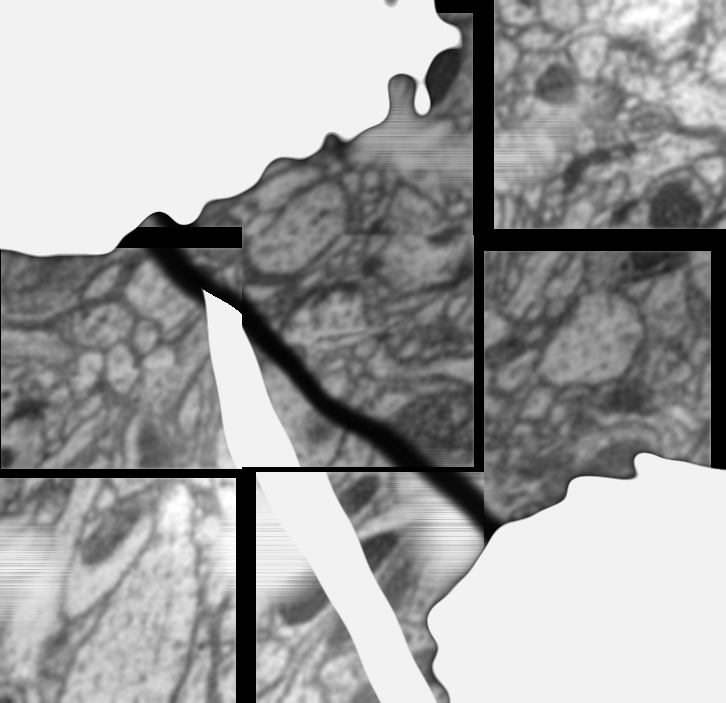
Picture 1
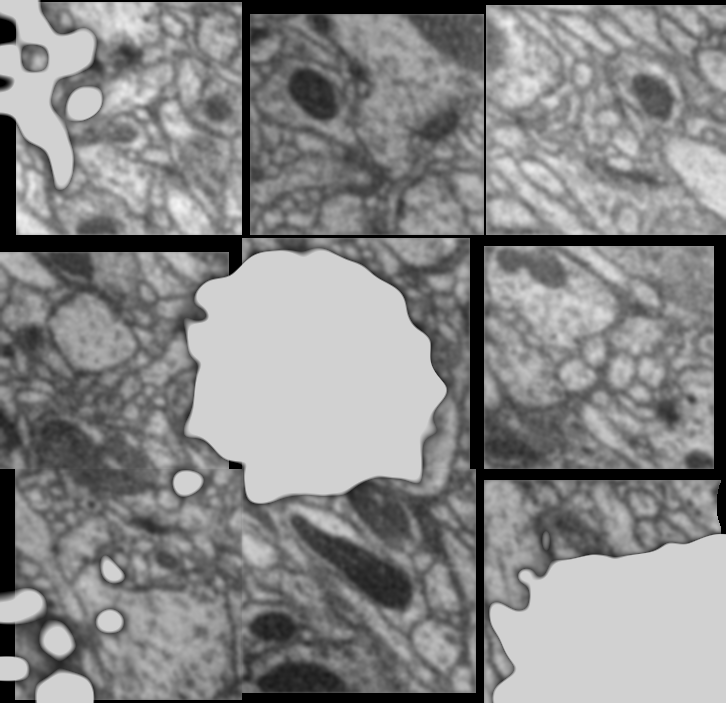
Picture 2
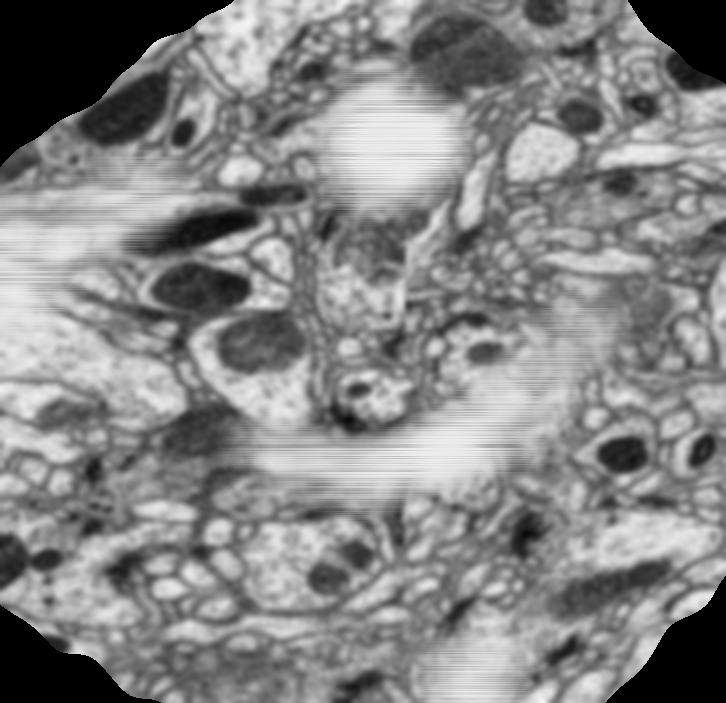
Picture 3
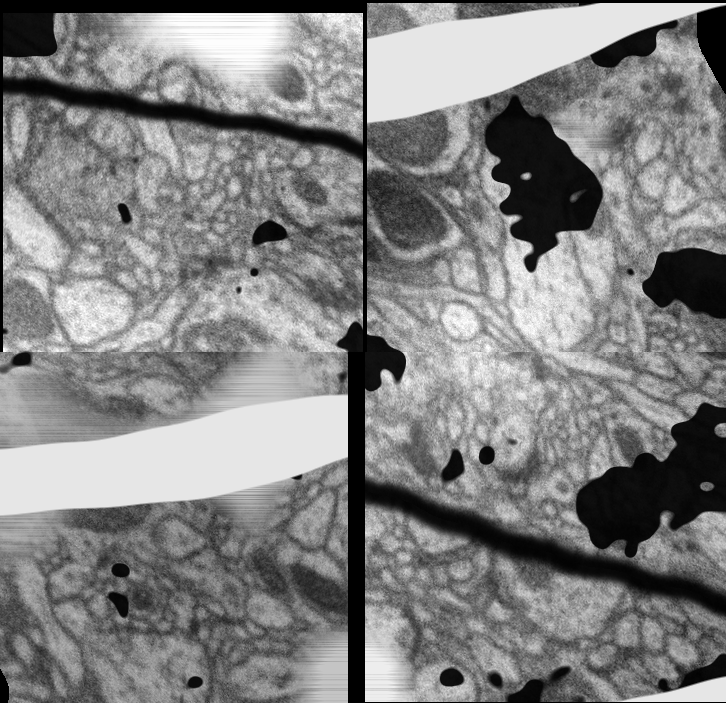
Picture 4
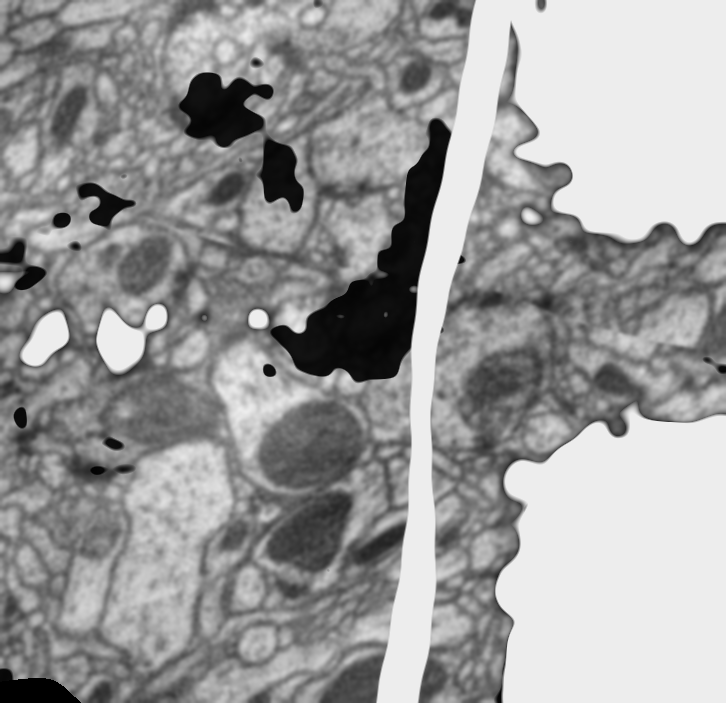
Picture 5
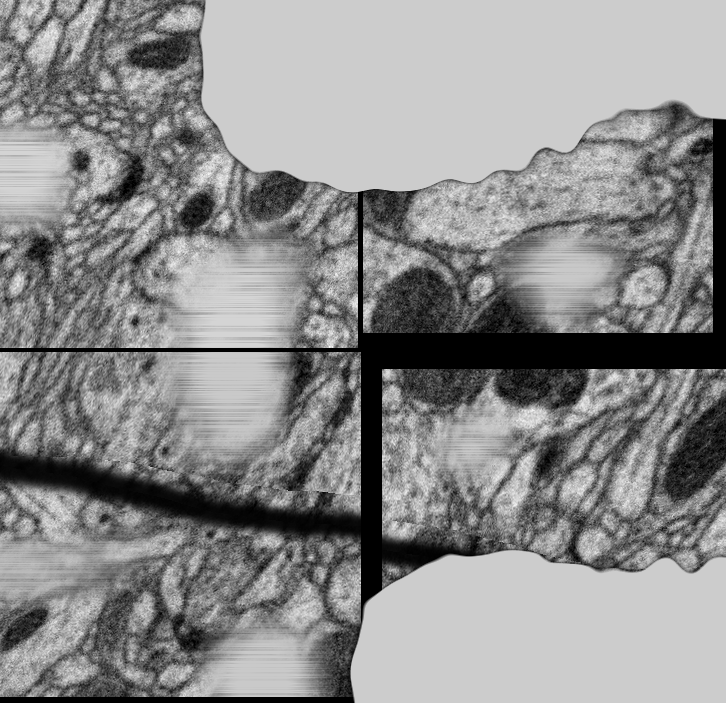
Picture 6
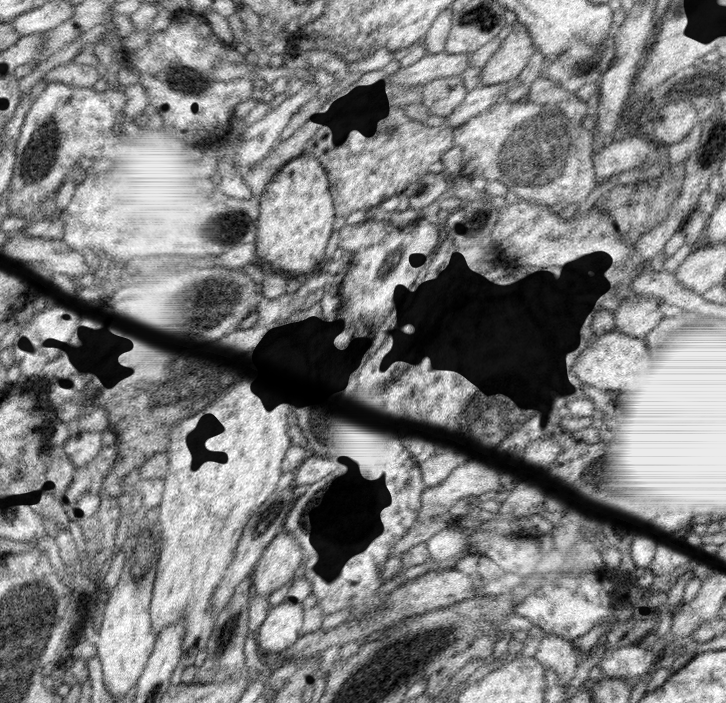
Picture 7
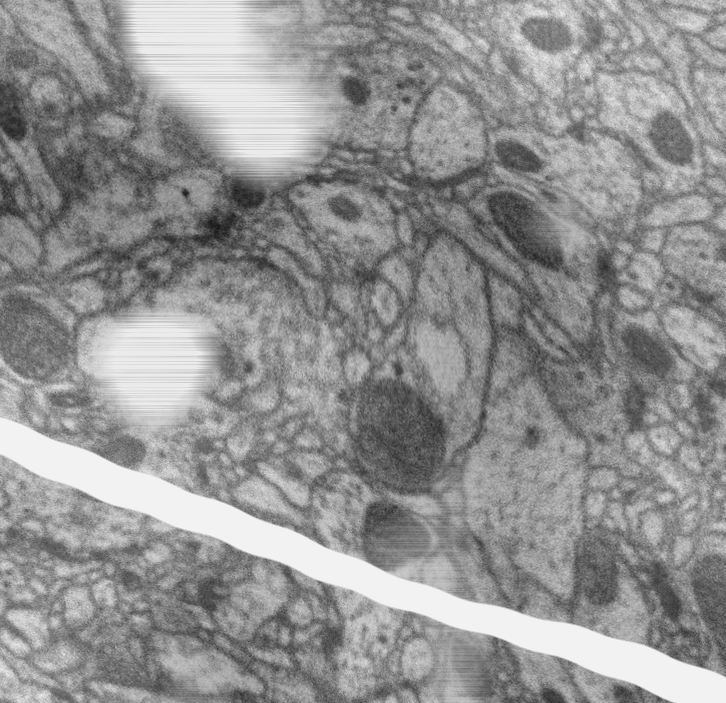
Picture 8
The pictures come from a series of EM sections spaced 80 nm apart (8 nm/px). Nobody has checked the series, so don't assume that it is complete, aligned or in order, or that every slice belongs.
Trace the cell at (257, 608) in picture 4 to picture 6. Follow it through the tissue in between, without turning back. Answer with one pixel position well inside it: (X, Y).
(578, 480)

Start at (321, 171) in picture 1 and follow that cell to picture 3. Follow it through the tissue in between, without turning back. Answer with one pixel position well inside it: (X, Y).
(441, 524)

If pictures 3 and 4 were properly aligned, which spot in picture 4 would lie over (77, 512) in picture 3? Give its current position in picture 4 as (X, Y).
(667, 108)

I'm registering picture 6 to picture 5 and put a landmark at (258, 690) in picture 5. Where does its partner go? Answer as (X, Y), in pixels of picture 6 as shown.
(695, 287)

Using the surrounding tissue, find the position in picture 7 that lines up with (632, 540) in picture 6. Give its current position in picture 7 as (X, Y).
(520, 591)

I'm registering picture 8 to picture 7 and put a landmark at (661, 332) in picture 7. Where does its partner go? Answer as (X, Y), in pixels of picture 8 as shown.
(60, 308)

